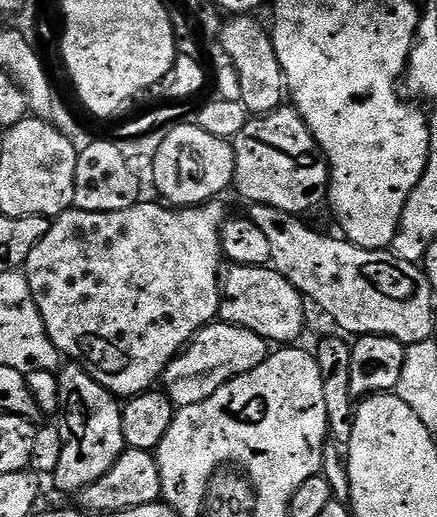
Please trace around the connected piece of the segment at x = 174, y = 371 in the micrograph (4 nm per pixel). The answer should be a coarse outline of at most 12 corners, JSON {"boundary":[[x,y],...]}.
{"boundary":[[210,322],[165,368],[176,408],[267,360],[262,336]]}

